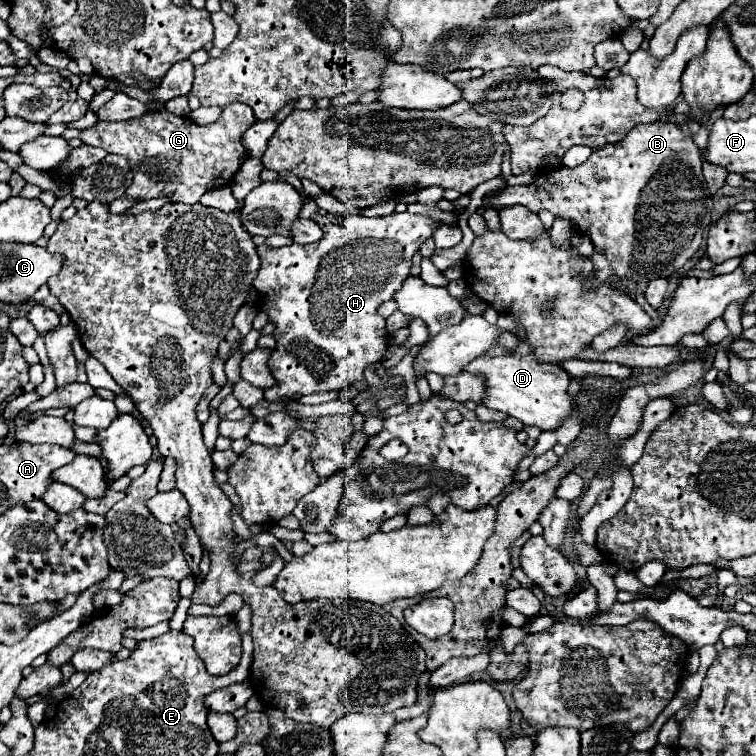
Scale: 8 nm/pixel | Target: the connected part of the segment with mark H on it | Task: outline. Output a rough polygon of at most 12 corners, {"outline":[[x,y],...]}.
{"outline":[[311,219],[323,239],[257,247],[277,385],[361,381],[377,313],[435,221]]}

